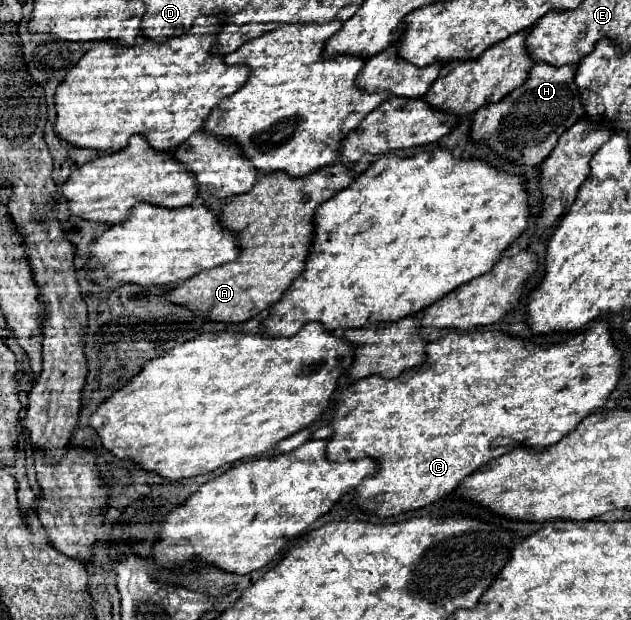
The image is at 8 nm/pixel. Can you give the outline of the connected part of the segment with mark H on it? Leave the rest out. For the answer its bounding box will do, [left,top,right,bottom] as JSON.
[472,62,584,166]

